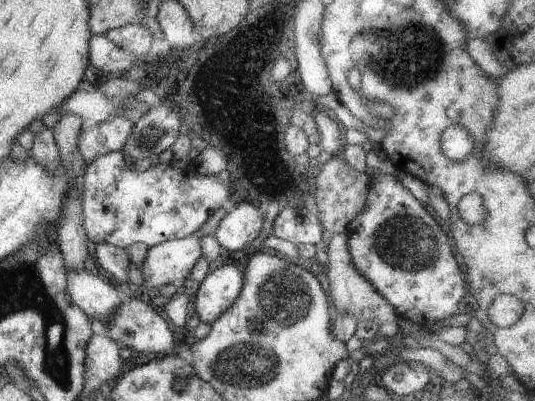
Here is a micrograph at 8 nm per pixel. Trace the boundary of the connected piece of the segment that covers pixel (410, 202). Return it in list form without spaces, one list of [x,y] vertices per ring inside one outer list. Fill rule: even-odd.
[[[375,173],[370,180],[368,205],[364,212],[344,230],[349,247],[350,260],[380,295],[404,317],[415,325],[427,326],[430,322],[441,322],[459,312],[459,302],[467,293],[466,281],[455,260],[449,238],[439,224],[401,181],[388,173]]]

